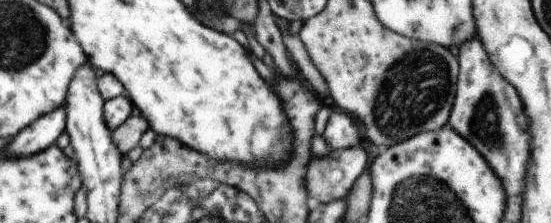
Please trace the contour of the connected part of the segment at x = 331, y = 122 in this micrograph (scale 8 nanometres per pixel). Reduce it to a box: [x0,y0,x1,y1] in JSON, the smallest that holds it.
[322,111,359,149]

